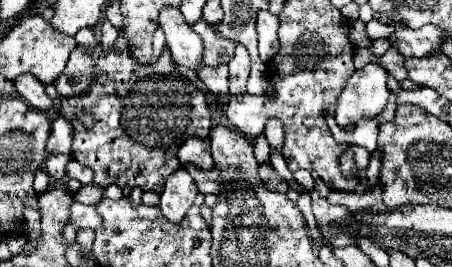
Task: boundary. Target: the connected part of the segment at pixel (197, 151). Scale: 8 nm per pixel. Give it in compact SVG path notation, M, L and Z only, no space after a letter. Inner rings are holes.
M186 140L178 150L180 164L192 164L198 170L212 170L214 160L210 154L210 140Z

